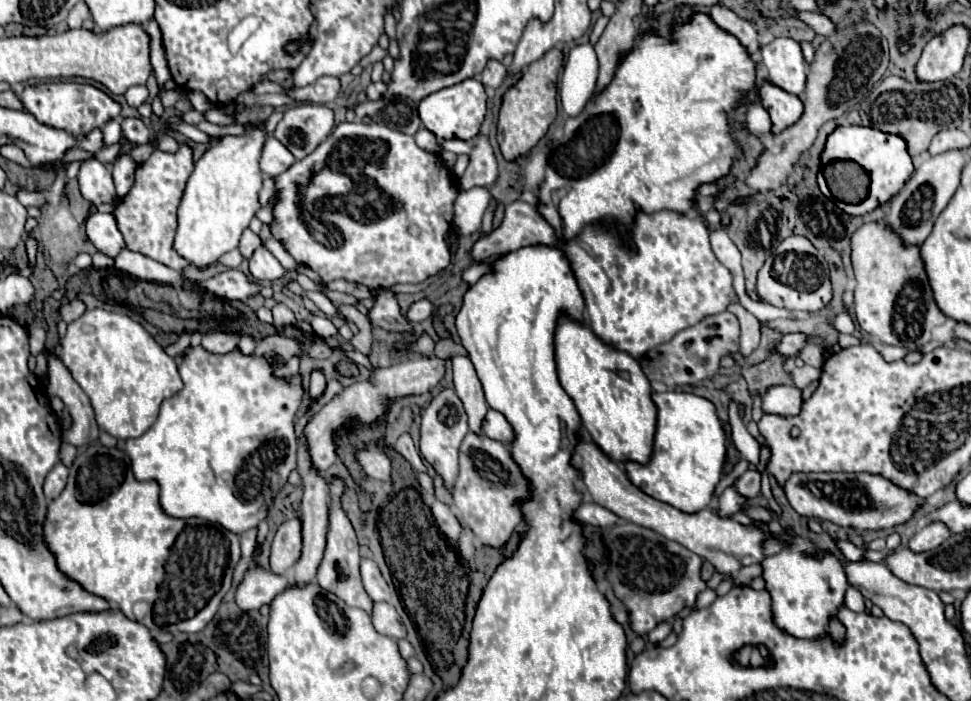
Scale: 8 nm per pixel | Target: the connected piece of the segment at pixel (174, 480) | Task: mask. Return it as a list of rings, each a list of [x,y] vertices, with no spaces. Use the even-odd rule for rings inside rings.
[[[190,347],[188,353],[184,355],[184,361],[178,367],[180,377],[184,381],[184,389],[176,393],[174,397],[166,399],[160,407],[160,415],[156,423],[138,439],[128,439],[126,441],[126,453],[130,455],[132,461],[132,471],[138,481],[158,481],[160,485],[160,507],[166,511],[166,515],[174,519],[190,519],[190,517],[200,517],[210,523],[218,523],[218,527],[226,531],[234,531],[234,535],[242,535],[244,531],[256,527],[260,519],[266,517],[268,505],[272,503],[272,497],[282,489],[286,483],[290,471],[296,467],[296,435],[294,435],[294,415],[300,407],[302,401],[302,387],[300,387],[300,377],[290,377],[290,379],[276,379],[272,375],[274,367],[266,359],[256,359],[256,357],[246,357],[238,349],[234,349],[228,355],[212,355],[204,351],[202,347]]]

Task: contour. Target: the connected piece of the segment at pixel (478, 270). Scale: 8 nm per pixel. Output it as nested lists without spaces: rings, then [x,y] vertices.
[[[486,261],[486,263],[474,263],[472,267],[468,267],[466,271],[464,271],[464,281],[468,281],[468,283],[474,283],[476,279],[480,279],[482,275],[488,275],[488,273],[492,273],[492,265]]]

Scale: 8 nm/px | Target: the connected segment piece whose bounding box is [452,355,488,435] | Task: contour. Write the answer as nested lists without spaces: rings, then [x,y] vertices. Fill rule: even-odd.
[[[452,357],[452,371],[454,371],[454,389],[464,403],[464,411],[468,415],[468,427],[476,435],[482,433],[482,419],[486,417],[488,403],[482,391],[482,383],[474,371],[474,365],[468,357]]]

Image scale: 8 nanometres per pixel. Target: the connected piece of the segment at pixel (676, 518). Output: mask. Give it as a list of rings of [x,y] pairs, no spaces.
[[[582,435],[578,437],[578,443],[574,447],[570,465],[580,473],[580,479],[584,481],[584,487],[596,505],[612,511],[620,519],[648,527],[648,529],[664,535],[666,539],[678,541],[680,545],[684,545],[686,549],[690,549],[696,555],[700,555],[702,559],[708,559],[716,567],[716,571],[734,575],[746,565],[760,563],[766,555],[778,553],[782,547],[782,543],[768,537],[760,527],[754,527],[754,525],[744,527],[744,525],[736,523],[734,519],[722,519],[708,509],[688,515],[666,503],[660,503],[660,501],[648,497],[646,493],[642,493],[638,487],[634,487],[630,483],[630,479],[620,463],[612,461],[594,441],[590,441]]]

